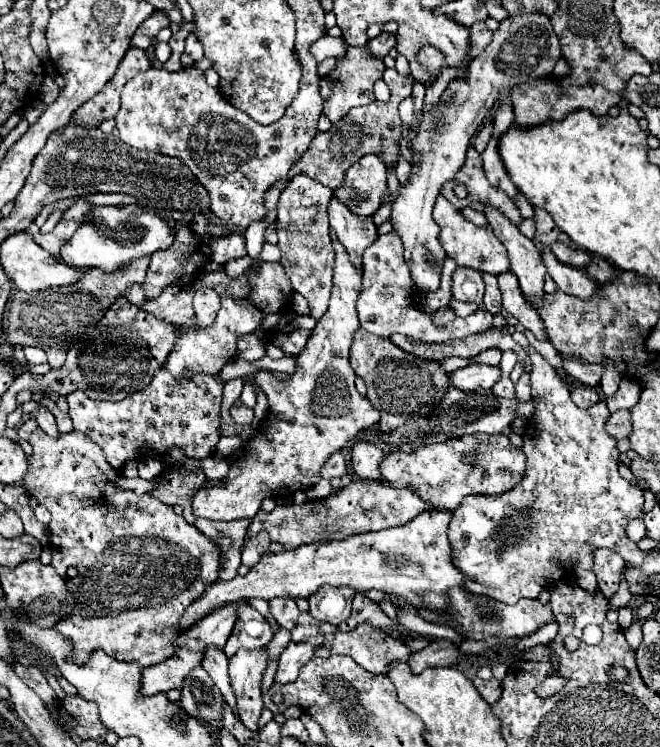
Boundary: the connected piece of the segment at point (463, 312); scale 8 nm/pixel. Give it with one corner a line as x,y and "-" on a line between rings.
451,298
451,302
449,302
449,308
457,314
457,316
469,316
469,314
473,314
473,312
477,312
479,310
479,304
471,304
471,302
459,302
459,300
455,300
455,298

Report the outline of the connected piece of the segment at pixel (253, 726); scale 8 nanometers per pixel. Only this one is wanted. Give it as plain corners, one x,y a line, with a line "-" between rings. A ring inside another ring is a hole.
267,648
239,650
229,660
229,678
237,696
241,722
249,730
257,730
257,722
263,710
261,680
263,680
263,672
267,664
269,664

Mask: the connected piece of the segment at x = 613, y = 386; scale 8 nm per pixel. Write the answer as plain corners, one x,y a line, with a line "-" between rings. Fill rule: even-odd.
605,360
603,362
603,376
601,376
601,384
599,384
601,390
603,390
603,394
611,396
617,390
619,382
621,382
621,378
619,378
619,372
615,368
615,362
611,364
609,360

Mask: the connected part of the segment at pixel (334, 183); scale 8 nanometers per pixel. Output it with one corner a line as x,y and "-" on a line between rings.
387,68
383,72
383,80
391,90
389,102
373,102
373,104
367,104
361,108
351,108
349,114
345,118
341,118
339,122
335,122
327,132
319,132
311,140
307,154
303,154
303,158
297,162
297,166
293,166
293,174
289,174
289,178
299,172
305,172
311,178
315,176
319,182
323,182
325,186
335,190
345,180
345,170
349,170
349,166
353,166
365,154
377,154
379,158
385,160
385,164
397,162
397,156
399,156
397,140
401,136
399,122
397,122
397,106
399,106
399,102
403,102
405,98
411,96
411,88
417,80
411,74
401,76
395,68

